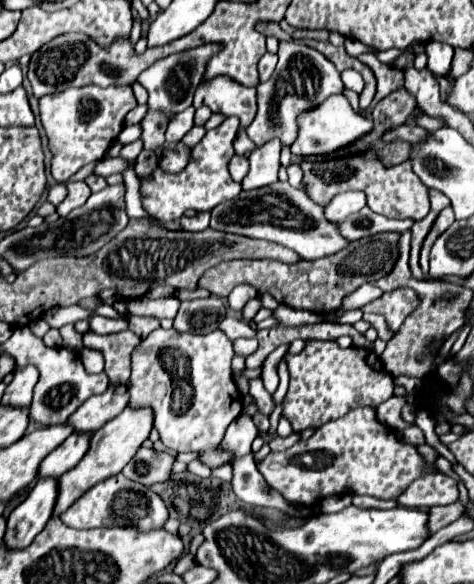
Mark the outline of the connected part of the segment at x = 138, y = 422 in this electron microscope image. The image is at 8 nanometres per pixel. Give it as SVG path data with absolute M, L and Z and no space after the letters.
M126 408L116 418L112 418L110 422L106 422L100 430L96 430L92 434L92 438L90 438L90 450L86 452L86 456L70 472L62 474L62 478L58 480L58 500L54 504L52 516L58 518L86 490L90 490L98 482L102 482L102 480L106 480L106 478L122 472L122 468L132 460L132 456L140 448L140 444L148 438L148 434L152 430L152 420L154 418L152 418L150 408L142 408L142 410L130 410L130 408Z

